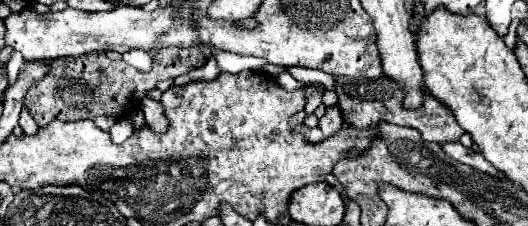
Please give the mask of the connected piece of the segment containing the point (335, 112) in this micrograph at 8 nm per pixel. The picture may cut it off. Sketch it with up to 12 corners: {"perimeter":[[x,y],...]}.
{"perimeter":[[338,105],[326,107],[318,127],[332,137],[344,127]]}

